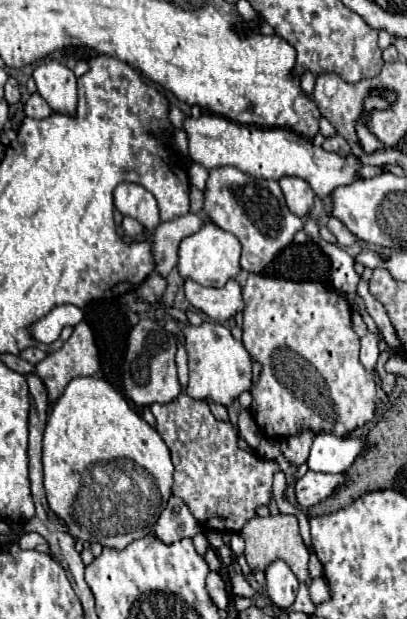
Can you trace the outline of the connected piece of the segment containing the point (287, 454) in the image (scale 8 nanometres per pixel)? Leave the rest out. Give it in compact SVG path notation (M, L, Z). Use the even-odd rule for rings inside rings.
M302 432L298 436L290 436L286 438L286 446L288 450L282 450L284 458L292 464L292 466L300 466L306 462L308 452L310 452L310 444L314 440L312 432Z

